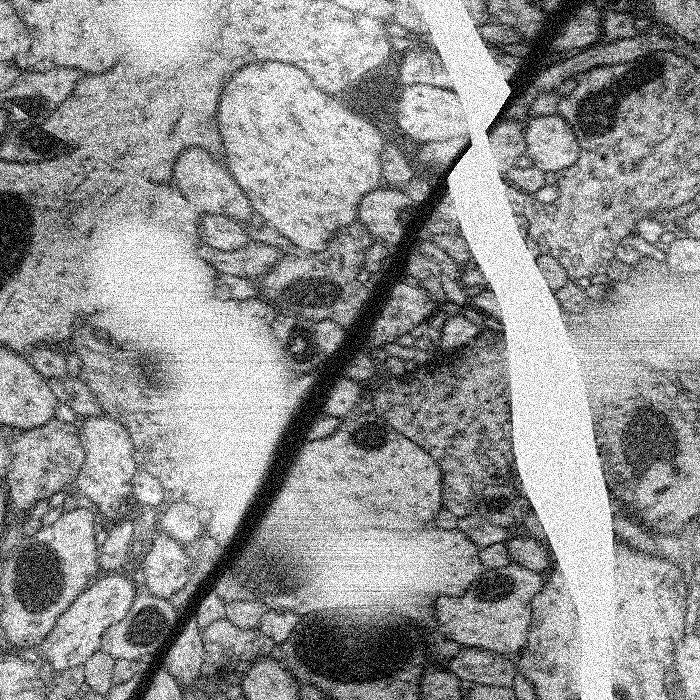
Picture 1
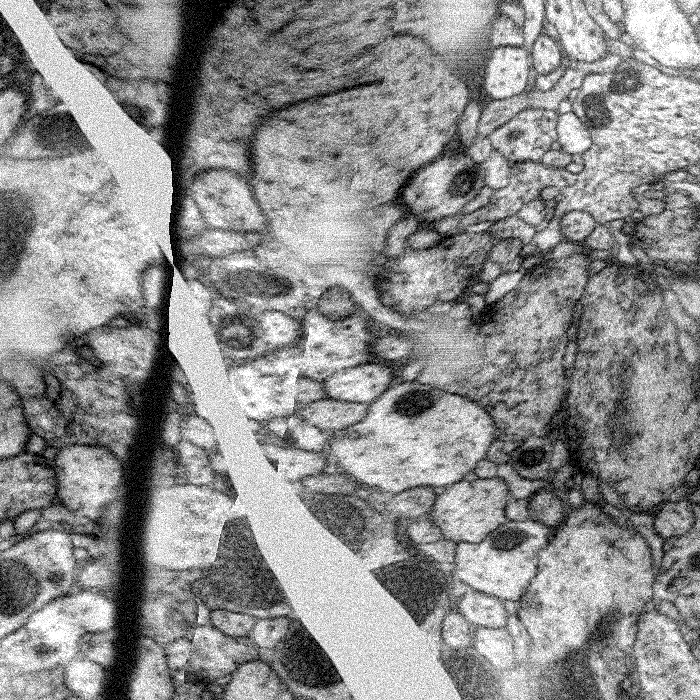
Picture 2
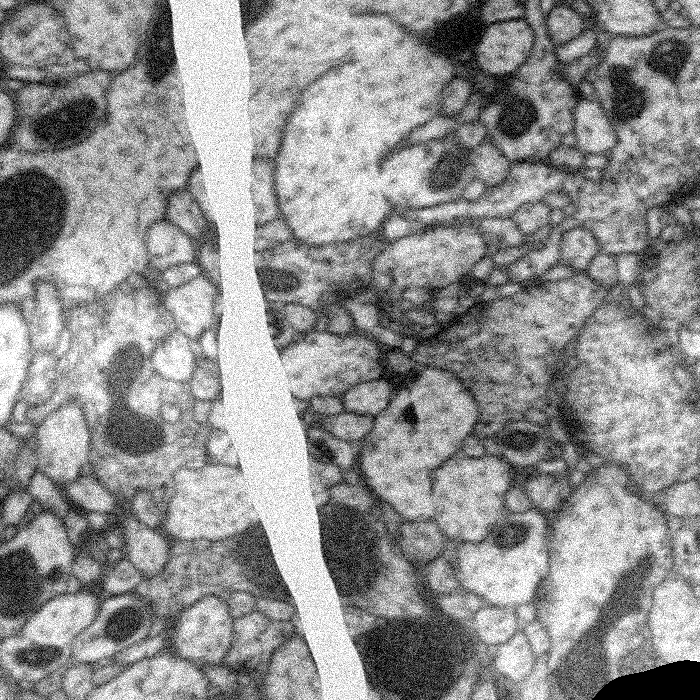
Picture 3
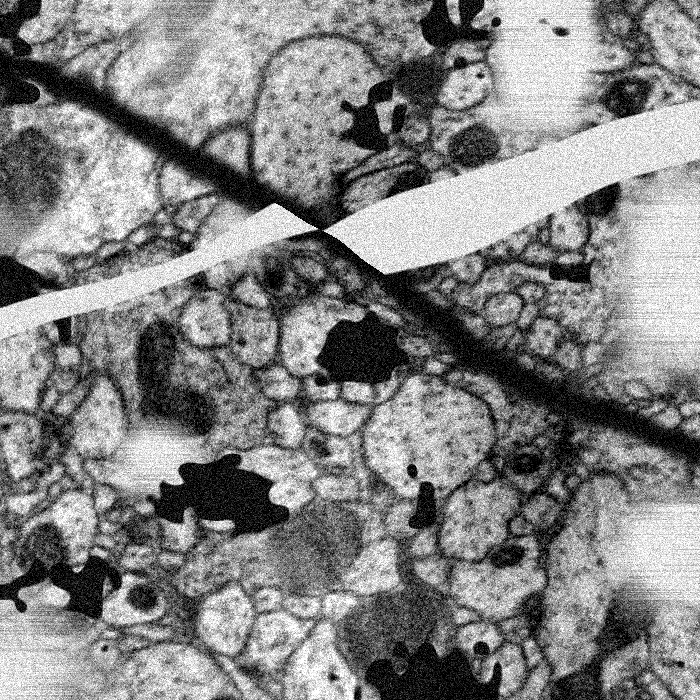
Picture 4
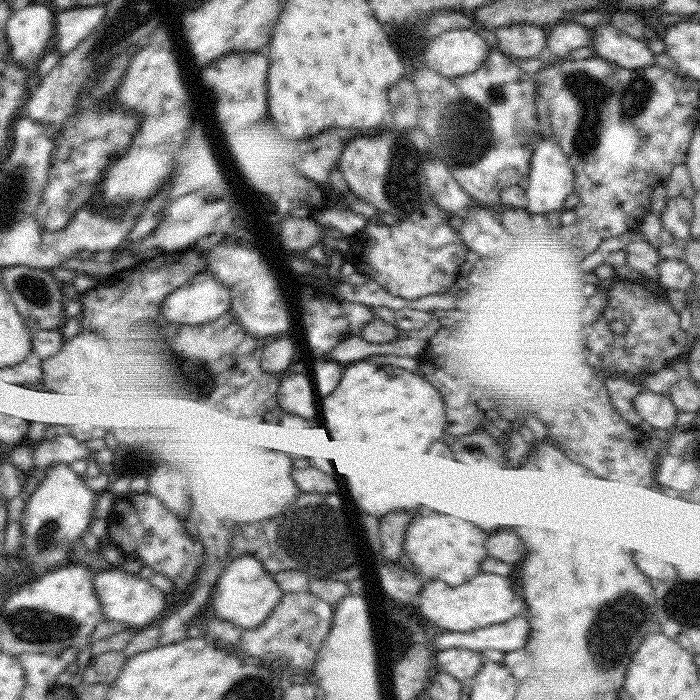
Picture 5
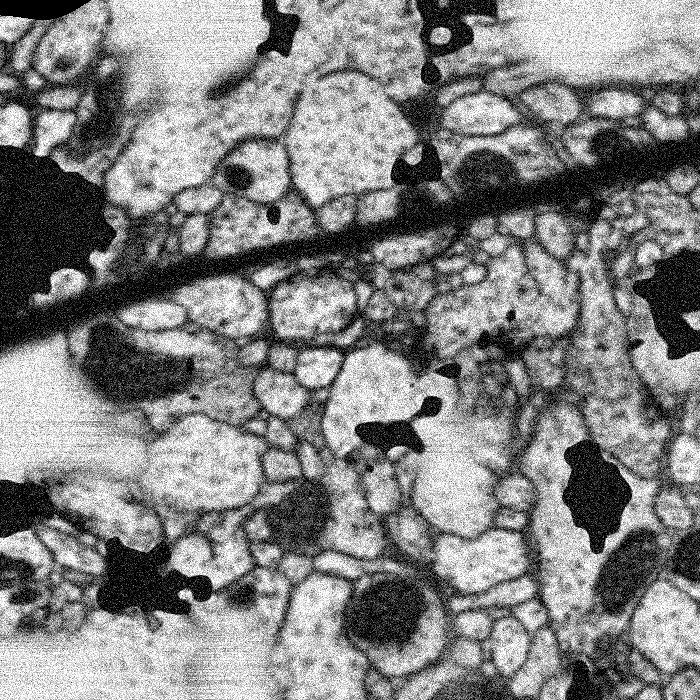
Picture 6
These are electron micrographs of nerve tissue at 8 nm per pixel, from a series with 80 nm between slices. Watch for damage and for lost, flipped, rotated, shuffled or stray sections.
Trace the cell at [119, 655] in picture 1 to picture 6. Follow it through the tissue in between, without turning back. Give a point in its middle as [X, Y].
[69, 551]

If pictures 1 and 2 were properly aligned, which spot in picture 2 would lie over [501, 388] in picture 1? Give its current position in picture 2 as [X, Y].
[553, 320]

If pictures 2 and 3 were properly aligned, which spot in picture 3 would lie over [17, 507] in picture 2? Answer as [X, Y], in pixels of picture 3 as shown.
[8, 495]

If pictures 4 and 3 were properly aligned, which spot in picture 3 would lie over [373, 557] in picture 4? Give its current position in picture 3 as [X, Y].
[390, 573]

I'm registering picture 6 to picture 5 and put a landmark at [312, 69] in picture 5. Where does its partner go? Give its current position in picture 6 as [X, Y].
[327, 154]

